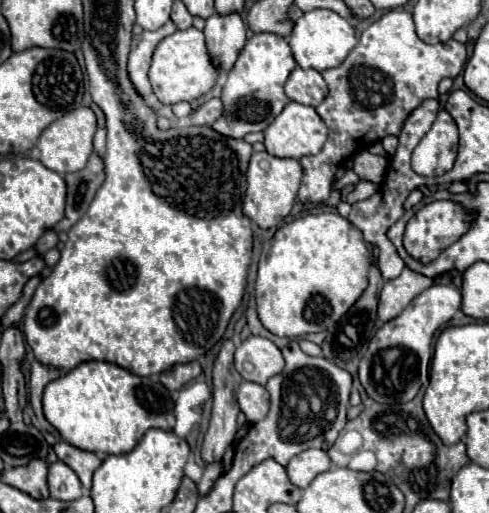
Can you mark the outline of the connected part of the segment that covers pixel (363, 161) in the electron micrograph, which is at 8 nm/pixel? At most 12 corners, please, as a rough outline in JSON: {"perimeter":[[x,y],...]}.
{"perimeter":[[369,151],[355,155],[359,179],[383,183],[389,161]]}

